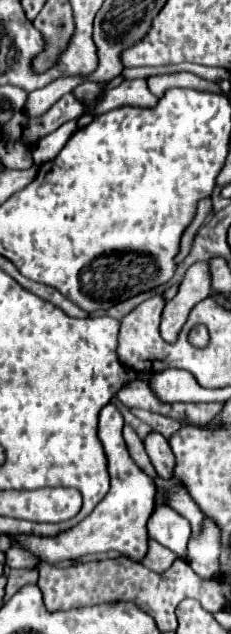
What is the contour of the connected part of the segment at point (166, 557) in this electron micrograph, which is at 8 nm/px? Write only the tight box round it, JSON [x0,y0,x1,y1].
[143,539,177,573]

